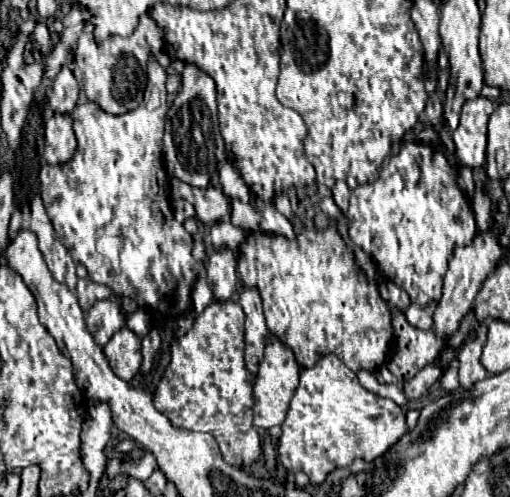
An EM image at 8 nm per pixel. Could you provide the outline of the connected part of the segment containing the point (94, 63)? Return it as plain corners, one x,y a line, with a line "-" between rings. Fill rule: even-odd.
140,16
136,30
128,38
110,36
100,46
96,46
92,36
92,26
84,26
82,36
76,44
76,66
82,70
84,92
90,102
96,102
102,110
110,114
124,114
140,106
142,94
146,88
146,64
152,54
152,48
162,48
162,32
158,24
148,16

